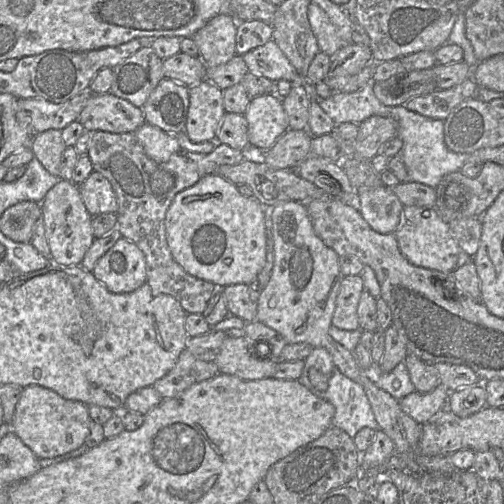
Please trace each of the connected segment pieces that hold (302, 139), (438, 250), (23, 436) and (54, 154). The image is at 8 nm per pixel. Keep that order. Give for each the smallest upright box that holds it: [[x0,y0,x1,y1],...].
[[261,129,313,170],[393,206,462,272],[10,385,90,459],[31,129,66,177]]

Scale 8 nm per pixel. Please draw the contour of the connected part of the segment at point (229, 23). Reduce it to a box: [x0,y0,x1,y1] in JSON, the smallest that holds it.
[191,14,237,67]

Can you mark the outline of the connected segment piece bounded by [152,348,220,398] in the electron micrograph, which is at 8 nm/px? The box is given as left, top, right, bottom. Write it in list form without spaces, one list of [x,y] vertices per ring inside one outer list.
[[[186,348],[181,352],[174,367],[152,387],[162,398],[172,398],[191,385],[213,378],[220,374],[214,361],[202,361],[195,358]]]

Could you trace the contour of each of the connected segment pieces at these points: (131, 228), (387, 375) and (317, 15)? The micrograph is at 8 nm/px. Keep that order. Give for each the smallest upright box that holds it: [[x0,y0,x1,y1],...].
[[88,131,225,314],[363,360,415,401],[307,1,342,56]]

